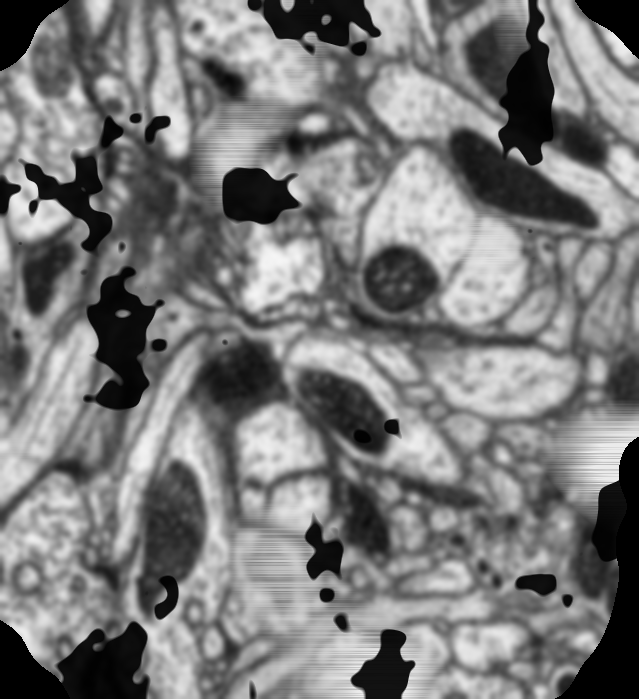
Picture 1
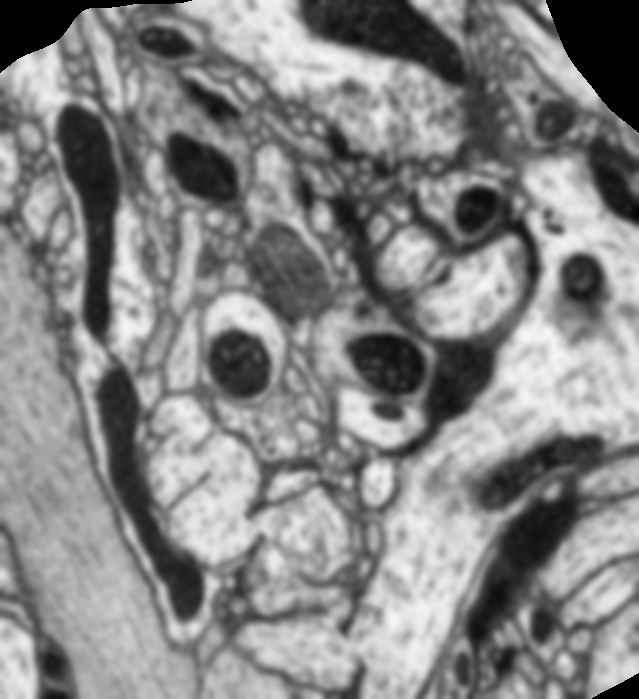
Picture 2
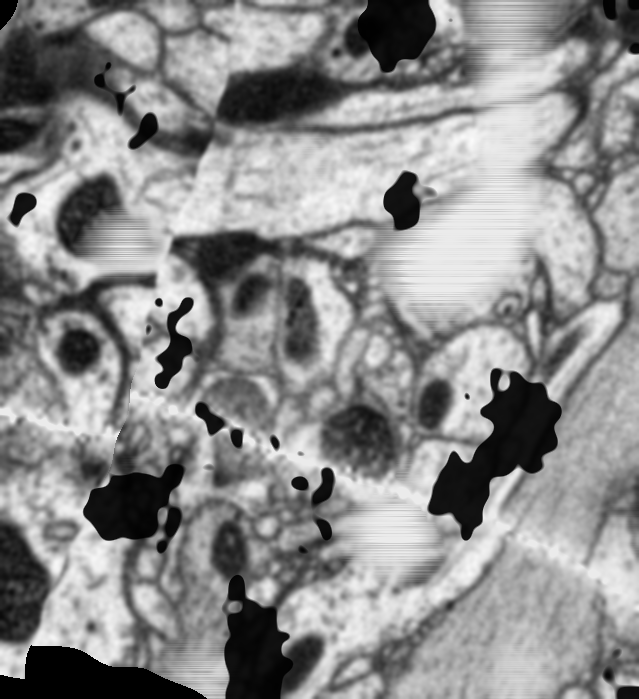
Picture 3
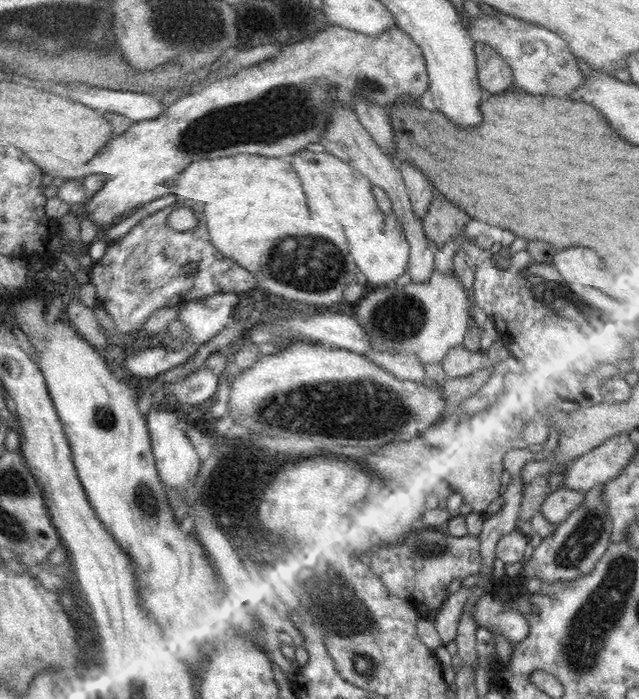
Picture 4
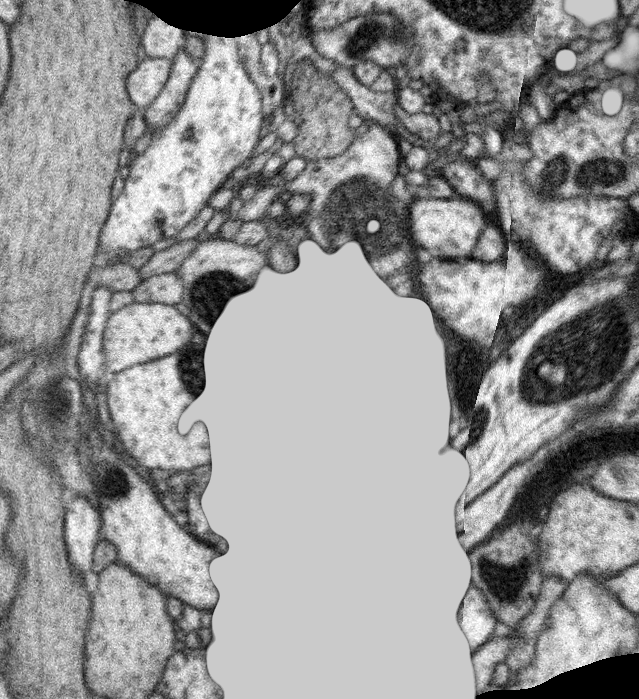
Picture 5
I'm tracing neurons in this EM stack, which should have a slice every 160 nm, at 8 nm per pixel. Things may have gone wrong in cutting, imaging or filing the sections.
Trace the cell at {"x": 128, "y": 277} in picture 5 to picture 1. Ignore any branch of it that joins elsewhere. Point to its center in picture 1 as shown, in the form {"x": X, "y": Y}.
{"x": 594, "y": 264}

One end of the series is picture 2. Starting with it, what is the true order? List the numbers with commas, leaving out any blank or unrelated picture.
2, 3, 5, 4, 1

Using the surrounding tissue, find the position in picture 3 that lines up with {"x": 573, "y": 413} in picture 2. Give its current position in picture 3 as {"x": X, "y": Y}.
{"x": 171, "y": 195}

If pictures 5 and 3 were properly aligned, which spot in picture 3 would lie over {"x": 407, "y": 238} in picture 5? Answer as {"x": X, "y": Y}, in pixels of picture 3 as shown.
{"x": 210, "y": 383}

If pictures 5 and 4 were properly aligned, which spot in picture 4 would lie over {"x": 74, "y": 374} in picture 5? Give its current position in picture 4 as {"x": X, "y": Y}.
{"x": 307, "y": 139}

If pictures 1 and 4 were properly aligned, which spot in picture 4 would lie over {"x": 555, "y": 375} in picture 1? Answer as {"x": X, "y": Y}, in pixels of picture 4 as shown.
{"x": 464, "y": 270}

